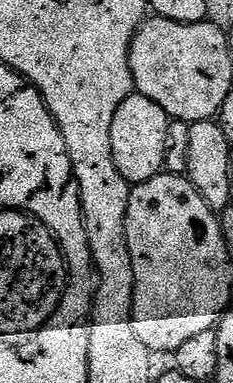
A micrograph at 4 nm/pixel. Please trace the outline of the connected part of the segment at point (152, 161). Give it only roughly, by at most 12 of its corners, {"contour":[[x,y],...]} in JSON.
{"contour":[[137,92],[112,116],[131,187],[163,173],[171,121]]}

